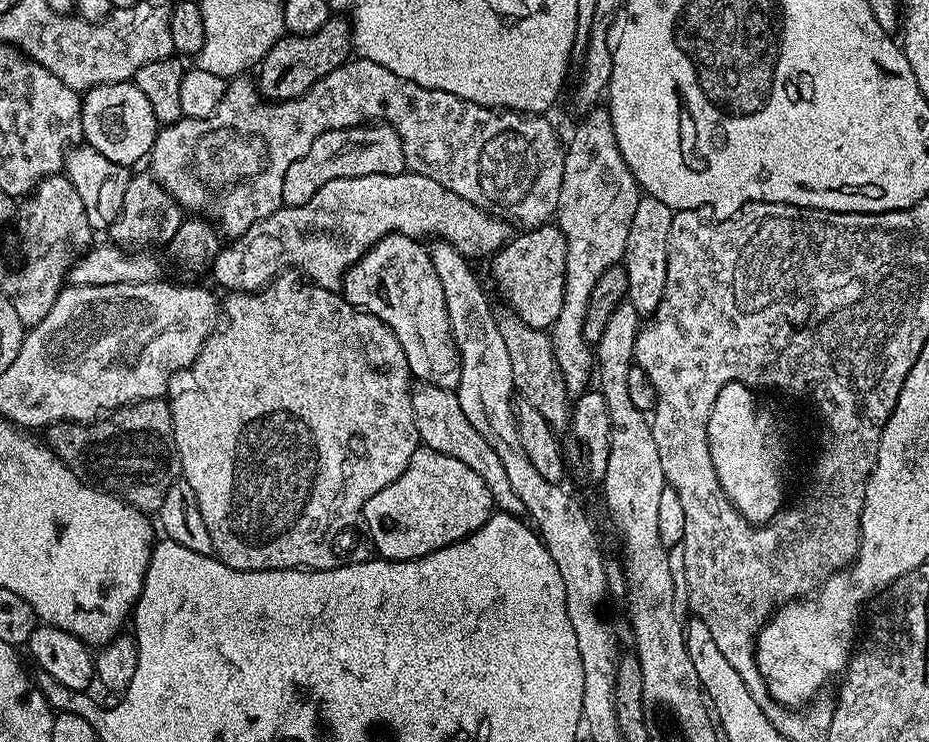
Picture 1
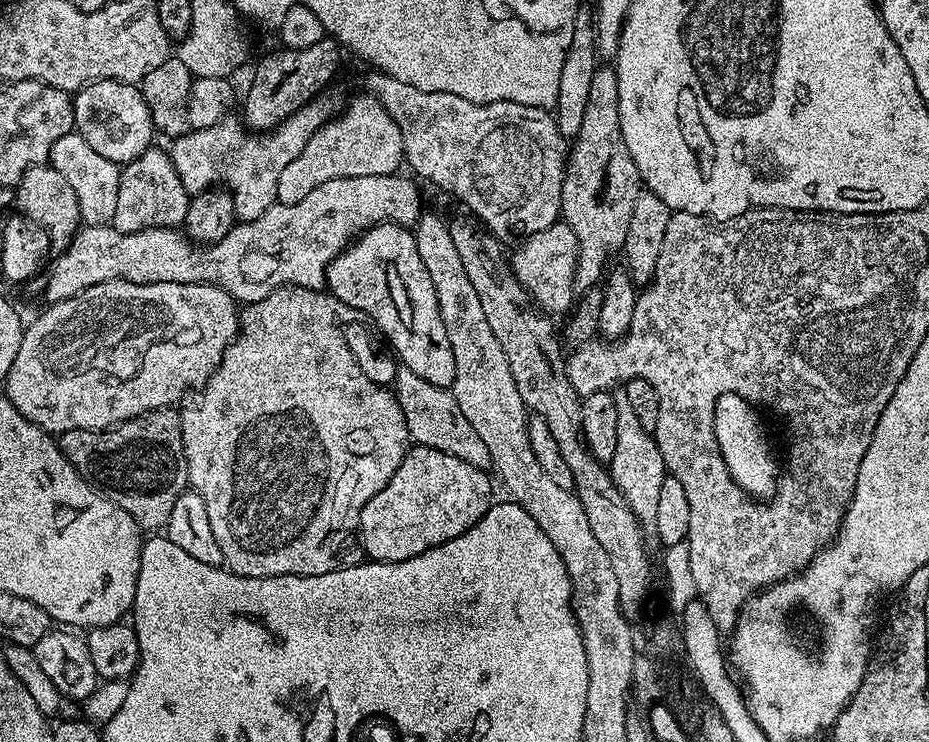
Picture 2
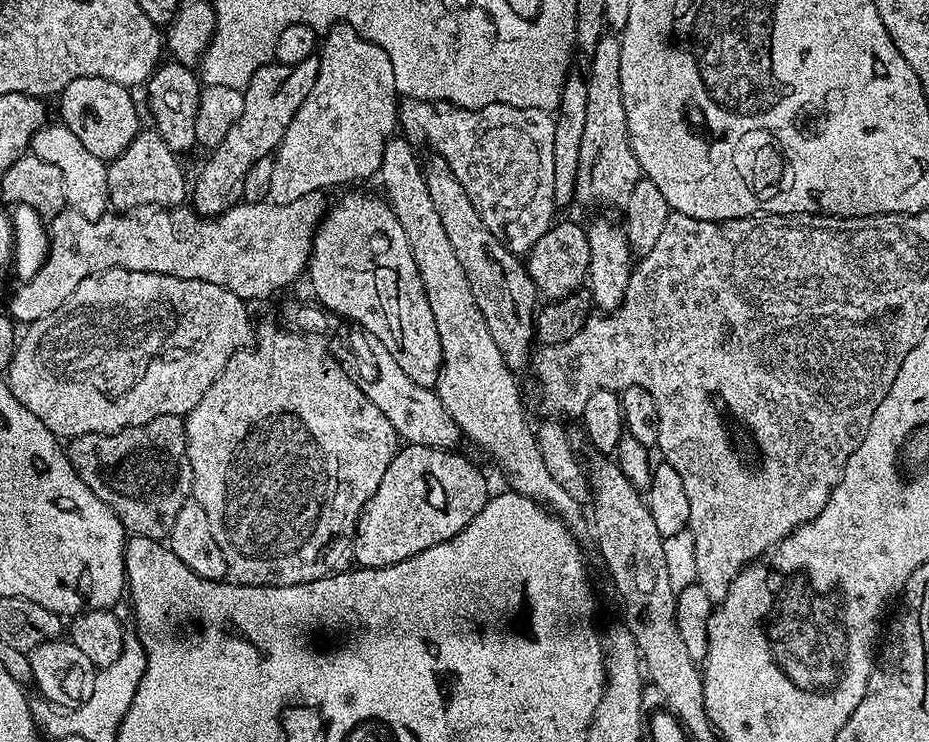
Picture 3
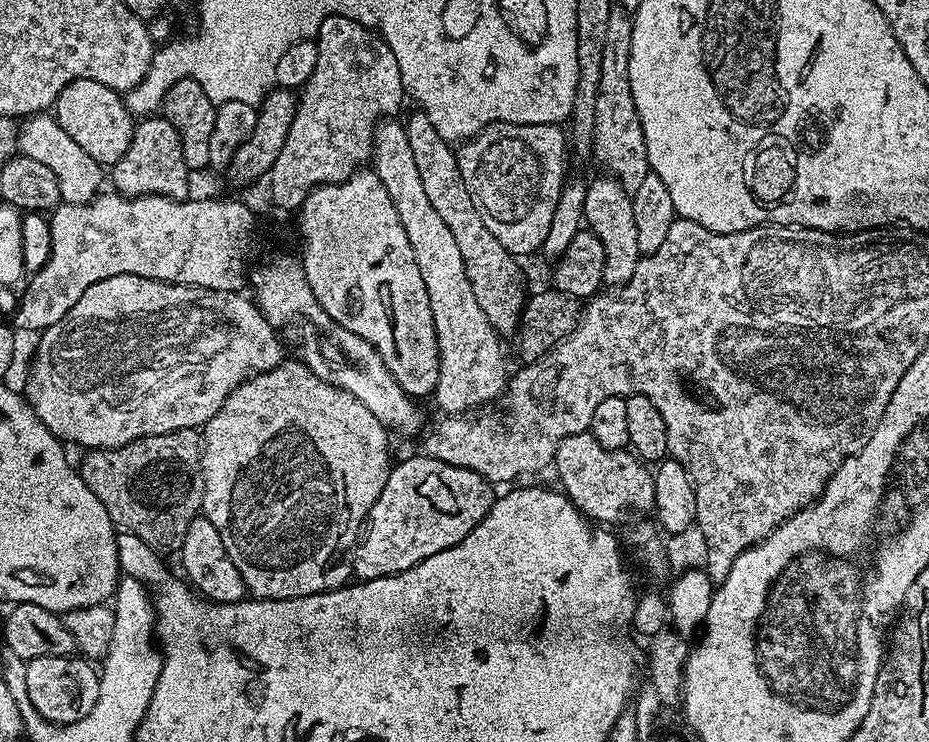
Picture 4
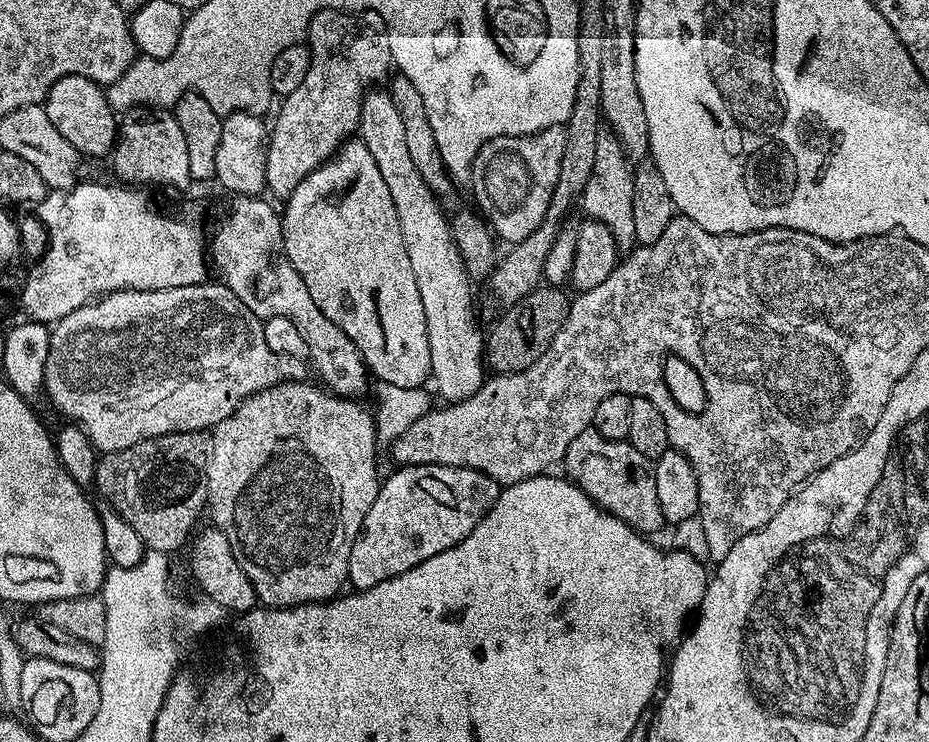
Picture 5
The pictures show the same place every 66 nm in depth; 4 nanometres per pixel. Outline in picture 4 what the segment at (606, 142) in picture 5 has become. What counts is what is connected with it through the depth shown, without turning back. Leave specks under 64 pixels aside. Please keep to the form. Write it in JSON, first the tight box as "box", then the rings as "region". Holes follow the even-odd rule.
{"box":[584,174,642,286],"region":[[[600,174],[597,180],[589,179],[586,190],[586,206],[584,207],[584,224],[587,231],[593,232],[600,242],[602,250],[606,250],[606,266],[604,267],[604,284],[623,286],[634,274],[634,266],[638,266],[642,255],[638,246],[638,229],[634,222],[634,206],[629,189],[623,188],[619,180],[611,174]]]}

